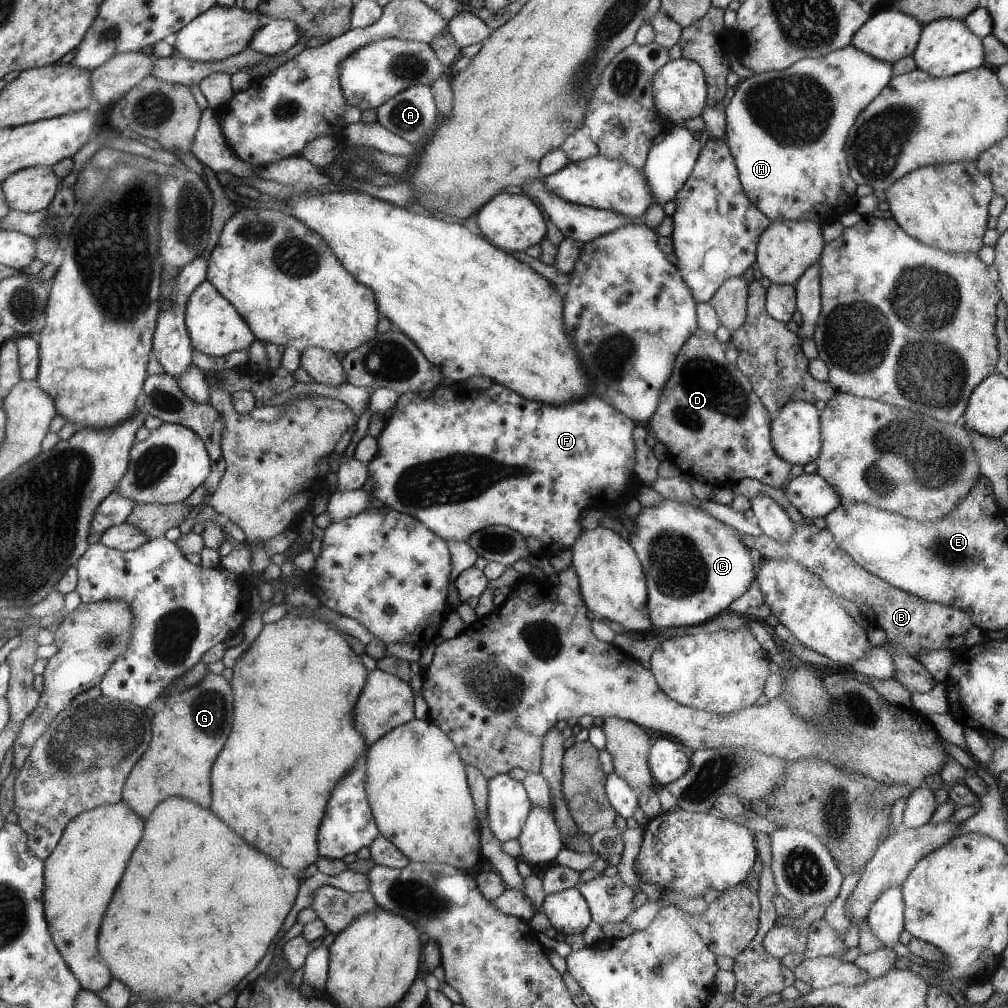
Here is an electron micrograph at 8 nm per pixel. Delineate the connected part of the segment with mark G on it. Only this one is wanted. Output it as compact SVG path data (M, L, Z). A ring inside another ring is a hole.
M207 673L198 685L182 693L167 695L162 708L151 716L152 738L145 758L137 761L128 774L121 801L143 820L167 797L179 796L209 806L209 768L227 740L233 714L231 682L222 675Z

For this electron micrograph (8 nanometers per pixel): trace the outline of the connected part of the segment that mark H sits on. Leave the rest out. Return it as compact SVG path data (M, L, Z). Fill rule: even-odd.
M852 44L844 46L842 49L834 50L817 58L805 57L799 62L795 62L787 69L780 71L767 71L764 73L752 74L749 78L744 78L737 84L733 91L729 104L724 108L725 142L728 144L732 157L736 161L736 169L739 171L739 179L744 193L752 201L753 206L757 207L771 221L798 221L808 220L818 223L820 226L839 221L839 216L847 210L852 210L851 204L855 202L855 183L848 175L848 161L845 142L849 129L856 121L856 116L884 89L884 86L892 80L891 65L873 58L871 55L861 52Z

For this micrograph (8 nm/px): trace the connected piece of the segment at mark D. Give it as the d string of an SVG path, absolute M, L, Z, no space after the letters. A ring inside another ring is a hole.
M697 328L676 354L672 376L647 425L667 448L667 459L685 476L702 476L712 486L755 478L783 488L791 465L773 450L771 422L748 377L726 361L721 342Z

